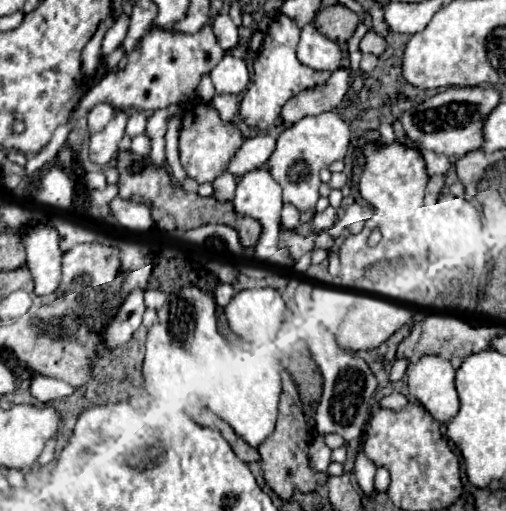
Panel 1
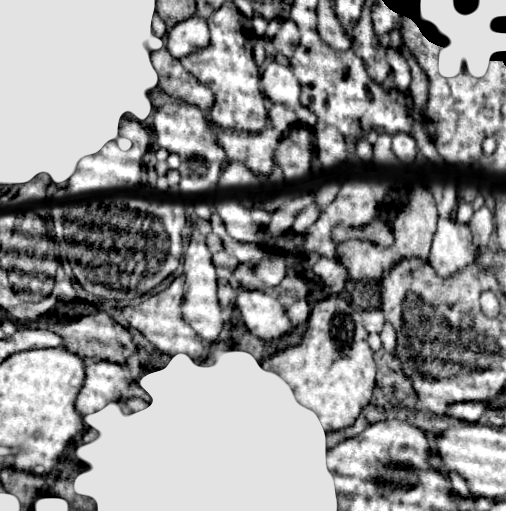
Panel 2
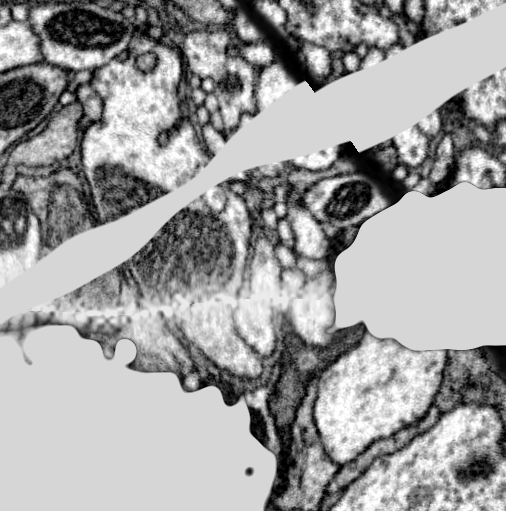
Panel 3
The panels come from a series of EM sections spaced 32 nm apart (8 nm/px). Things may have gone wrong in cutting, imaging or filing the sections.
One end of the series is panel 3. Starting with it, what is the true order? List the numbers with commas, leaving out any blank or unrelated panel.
3, 2, 1

